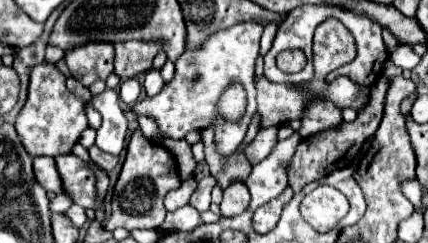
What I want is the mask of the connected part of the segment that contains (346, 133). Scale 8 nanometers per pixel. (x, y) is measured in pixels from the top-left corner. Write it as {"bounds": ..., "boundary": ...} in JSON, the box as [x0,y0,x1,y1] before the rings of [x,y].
{"bounds":[288,75,390,193],"boundary":[[[380,75],[376,79],[376,83],[372,85],[372,99],[370,99],[370,105],[362,111],[358,111],[358,119],[352,121],[352,123],[342,123],[338,129],[330,129],[330,131],[322,131],[322,133],[316,133],[312,137],[306,137],[298,143],[296,147],[296,153],[292,157],[292,161],[288,163],[288,183],[290,187],[294,189],[294,193],[298,193],[306,183],[310,181],[318,181],[322,179],[328,171],[334,171],[334,169],[340,169],[344,167],[346,163],[350,163],[350,159],[354,157],[352,155],[352,147],[362,147],[364,141],[376,133],[378,125],[380,125],[380,119],[382,119],[382,113],[384,113],[384,101],[386,101],[386,89],[390,87],[390,77],[386,75]]]}

